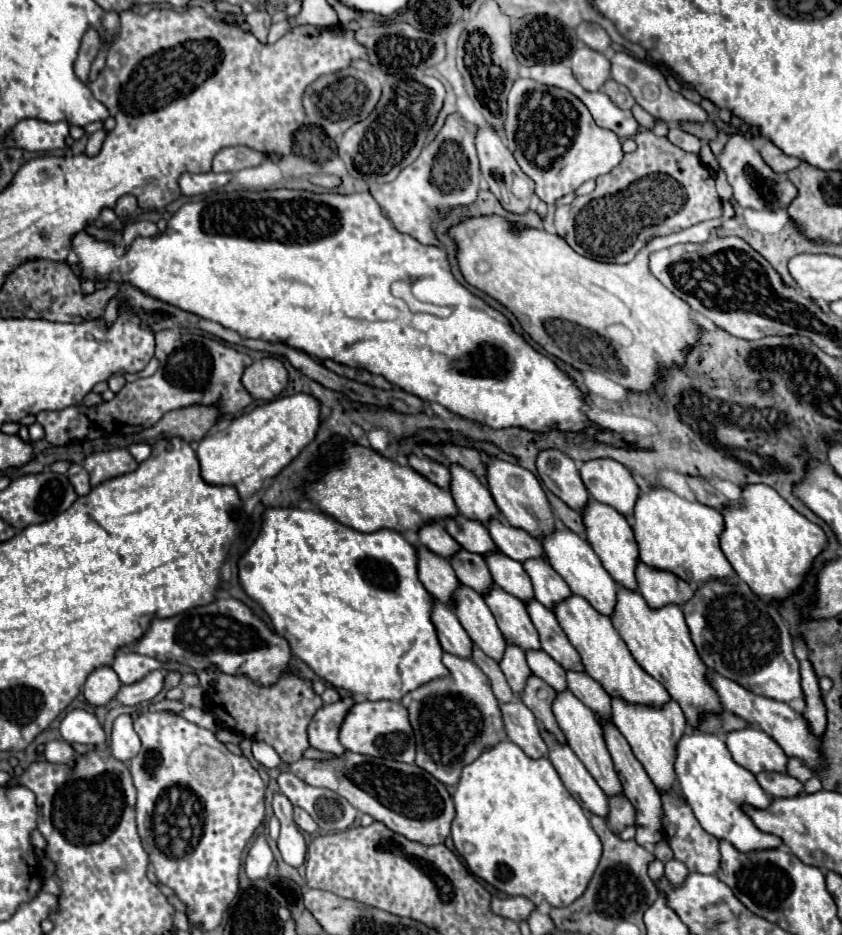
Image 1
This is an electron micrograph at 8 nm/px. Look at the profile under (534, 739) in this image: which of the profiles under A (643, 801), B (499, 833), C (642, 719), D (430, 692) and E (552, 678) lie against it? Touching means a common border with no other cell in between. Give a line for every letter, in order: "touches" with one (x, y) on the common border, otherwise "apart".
A: apart
B: touches (524, 752)
C: apart
D: touches (503, 721)
E: apart

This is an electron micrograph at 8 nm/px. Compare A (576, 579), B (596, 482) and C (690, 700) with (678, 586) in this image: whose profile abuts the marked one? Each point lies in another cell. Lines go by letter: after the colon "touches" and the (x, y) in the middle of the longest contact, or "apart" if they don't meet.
A: apart
B: apart
C: touches (657, 607)

